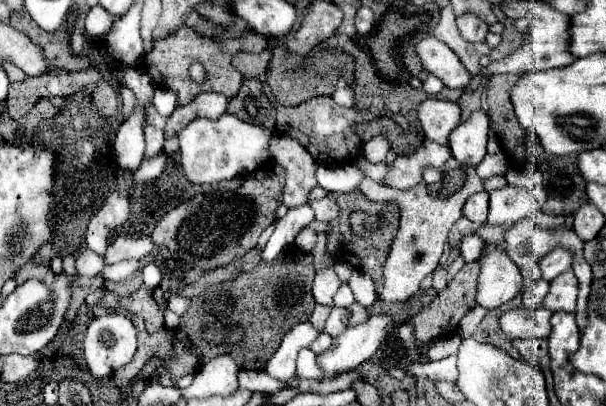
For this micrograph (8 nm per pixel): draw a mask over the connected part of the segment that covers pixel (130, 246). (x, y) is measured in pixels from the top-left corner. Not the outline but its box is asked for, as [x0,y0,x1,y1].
[104,236,152,266]

